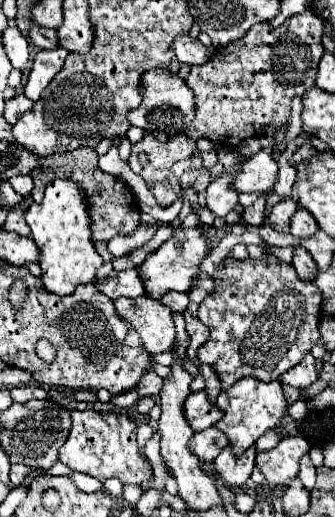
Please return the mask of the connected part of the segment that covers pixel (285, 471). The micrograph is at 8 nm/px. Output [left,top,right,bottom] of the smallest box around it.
[257,435,311,485]

